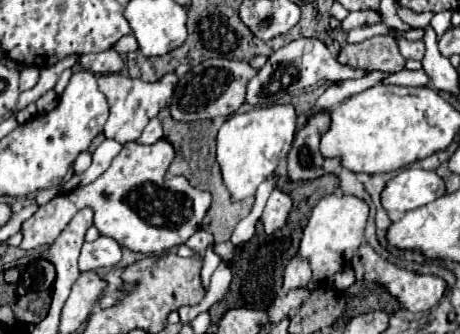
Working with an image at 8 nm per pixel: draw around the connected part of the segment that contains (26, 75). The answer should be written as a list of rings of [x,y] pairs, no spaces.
[[[25,66],[19,74],[21,74],[19,90],[31,90],[37,84],[37,80],[39,80],[39,70],[31,68],[31,66]]]

